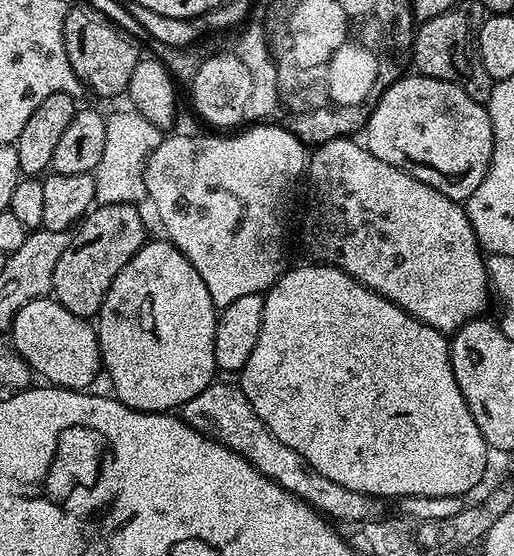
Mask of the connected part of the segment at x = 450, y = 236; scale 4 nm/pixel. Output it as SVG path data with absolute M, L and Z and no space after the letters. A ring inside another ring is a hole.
M336 137L334 141L316 146L308 158L307 181L309 177L309 197L313 202L310 203L309 210L305 213L305 226L301 229L301 237L305 240L310 255L313 256L310 258L314 262L342 269L348 277L355 278L360 285L372 289L380 297L385 297L391 303L395 303L403 312L411 314L415 320L421 321L424 325L430 325L432 329L437 329L446 335L456 333L461 326L480 318L484 314L481 312L484 311L485 304L489 299L491 300L491 286L486 273L486 258L483 256L483 250L477 241L475 231L471 227L464 204L454 201L440 189L421 181L418 177L413 177L405 170L395 167L391 163L383 163L383 159L375 159L375 155L371 155L368 149L362 147L358 142L357 146L355 142L356 140L348 137Z

